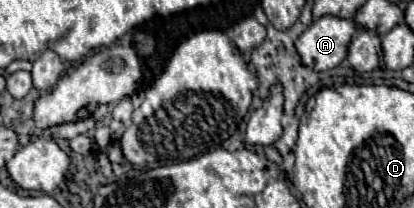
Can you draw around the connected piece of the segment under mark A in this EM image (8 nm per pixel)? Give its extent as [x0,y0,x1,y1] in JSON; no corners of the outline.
[294,16,356,72]

